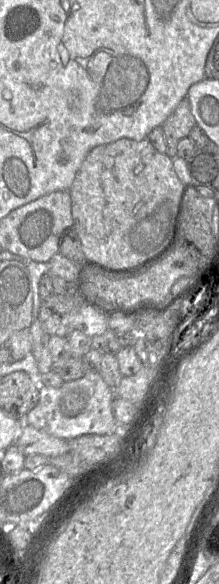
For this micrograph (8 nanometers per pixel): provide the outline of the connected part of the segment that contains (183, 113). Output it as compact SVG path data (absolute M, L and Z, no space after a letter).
M187 96L178 104L174 112L161 125L165 134L167 152L170 158L177 157L177 145L180 139L188 137L196 121L191 113Z

